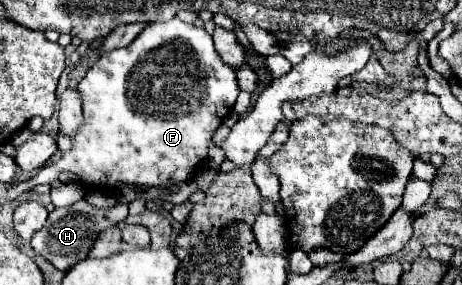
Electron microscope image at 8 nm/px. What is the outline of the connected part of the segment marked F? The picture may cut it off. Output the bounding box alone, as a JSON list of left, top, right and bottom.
[46,17,240,191]

